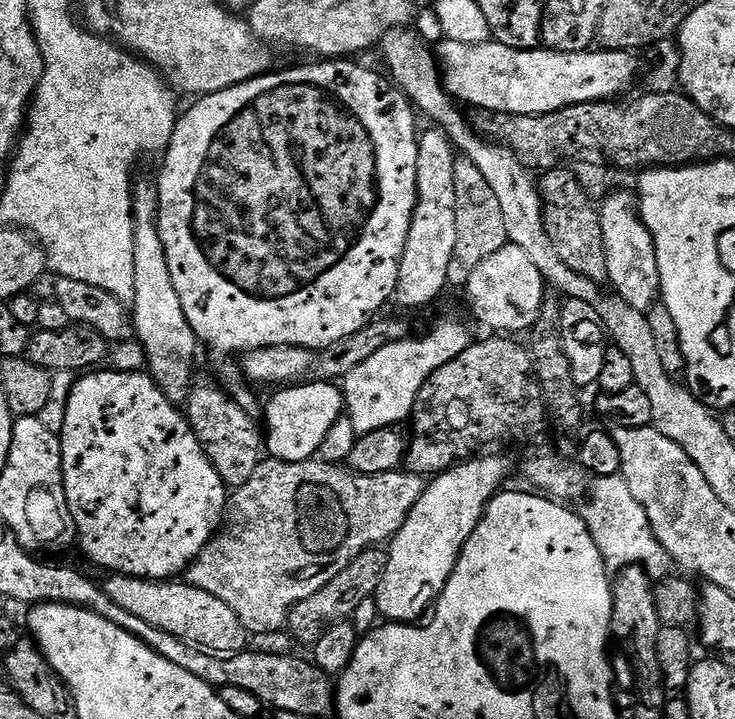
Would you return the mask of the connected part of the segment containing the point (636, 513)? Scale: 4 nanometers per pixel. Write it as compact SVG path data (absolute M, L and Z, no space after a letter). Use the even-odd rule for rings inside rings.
M622 475L593 479L582 504L582 515L609 573L615 574L631 564L638 564L651 580L657 582L673 571L673 560L655 537L646 510L631 494L630 486Z

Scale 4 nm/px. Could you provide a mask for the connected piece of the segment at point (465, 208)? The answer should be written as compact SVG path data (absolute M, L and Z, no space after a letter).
M460 158L454 166L454 194L456 195L456 229L458 238L454 242L454 254L450 258L448 288L463 289L470 276L490 254L502 250L508 243L506 226L502 223L502 209L498 207L498 198L494 190L482 178L482 170L474 162Z

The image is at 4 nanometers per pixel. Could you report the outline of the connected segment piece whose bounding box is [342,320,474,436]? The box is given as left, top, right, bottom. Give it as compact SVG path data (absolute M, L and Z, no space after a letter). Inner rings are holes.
M444 320L433 332L390 342L390 346L382 346L378 354L366 358L362 366L354 366L350 374L342 377L342 391L346 415L354 422L356 435L365 436L391 424L403 425L411 417L414 402L430 374L458 358L473 340L474 336L468 333L462 321Z

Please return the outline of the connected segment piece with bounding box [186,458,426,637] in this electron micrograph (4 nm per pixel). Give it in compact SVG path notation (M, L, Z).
M275 458L261 459L258 470L254 470L254 478L250 478L250 482L246 482L246 486L235 489L231 493L226 504L226 515L222 521L222 527L212 537L211 542L200 551L196 561L189 564L186 573L187 583L194 585L198 590L206 590L206 594L214 594L214 598L226 602L226 606L230 606L230 610L234 610L234 614L238 614L242 626L253 637L264 636L267 632L276 632L279 628L281 631L288 621L289 610L295 604L310 598L310 594L318 594L318 590L322 590L322 586L330 583L334 574L342 574L342 570L346 570L346 566L350 566L350 562L354 562L354 558L358 558L358 554L362 554L367 548L383 545L385 541L395 536L396 531L402 526L402 522L406 522L406 518L412 507L418 502L418 498L422 498L425 487L425 477L416 476L407 470L367 476L358 474L347 466L328 464L319 458L302 462L286 462Z

